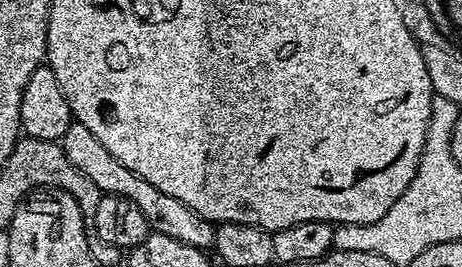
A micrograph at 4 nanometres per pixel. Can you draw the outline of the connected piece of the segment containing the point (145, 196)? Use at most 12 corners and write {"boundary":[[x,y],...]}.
{"boundary":[[72,120],[61,144],[69,163],[137,203],[154,232],[204,251],[215,225],[117,163]]}

